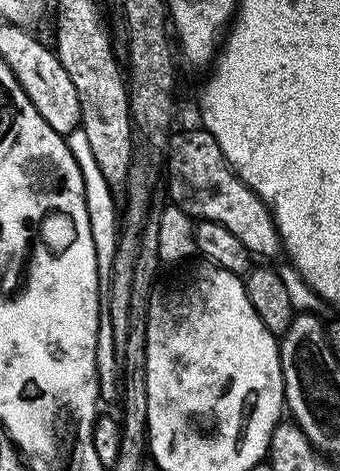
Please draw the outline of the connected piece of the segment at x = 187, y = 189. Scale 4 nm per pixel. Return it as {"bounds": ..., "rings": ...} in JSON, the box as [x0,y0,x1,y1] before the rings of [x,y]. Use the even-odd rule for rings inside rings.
{"bounds":[166,129,281,256],"rings":[[[197,129],[188,131],[185,135],[173,134],[166,151],[166,177],[167,173],[168,191],[172,194],[171,202],[193,220],[209,219],[218,225],[226,225],[226,229],[230,229],[230,233],[234,233],[234,237],[238,237],[238,241],[242,241],[242,245],[246,245],[246,249],[253,256],[281,254],[280,234],[276,231],[276,223],[272,219],[268,204],[232,172],[232,166],[226,161],[222,149],[218,149],[218,141],[214,141],[209,131]]]}

